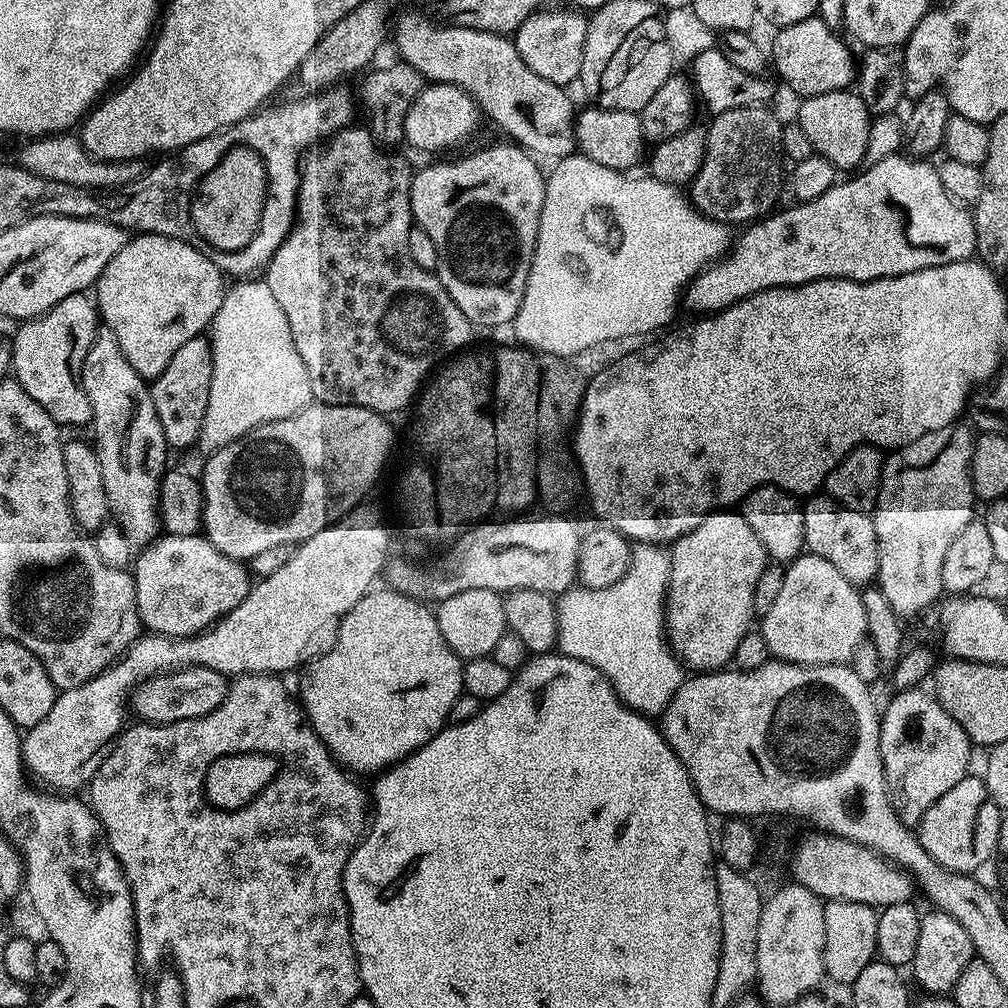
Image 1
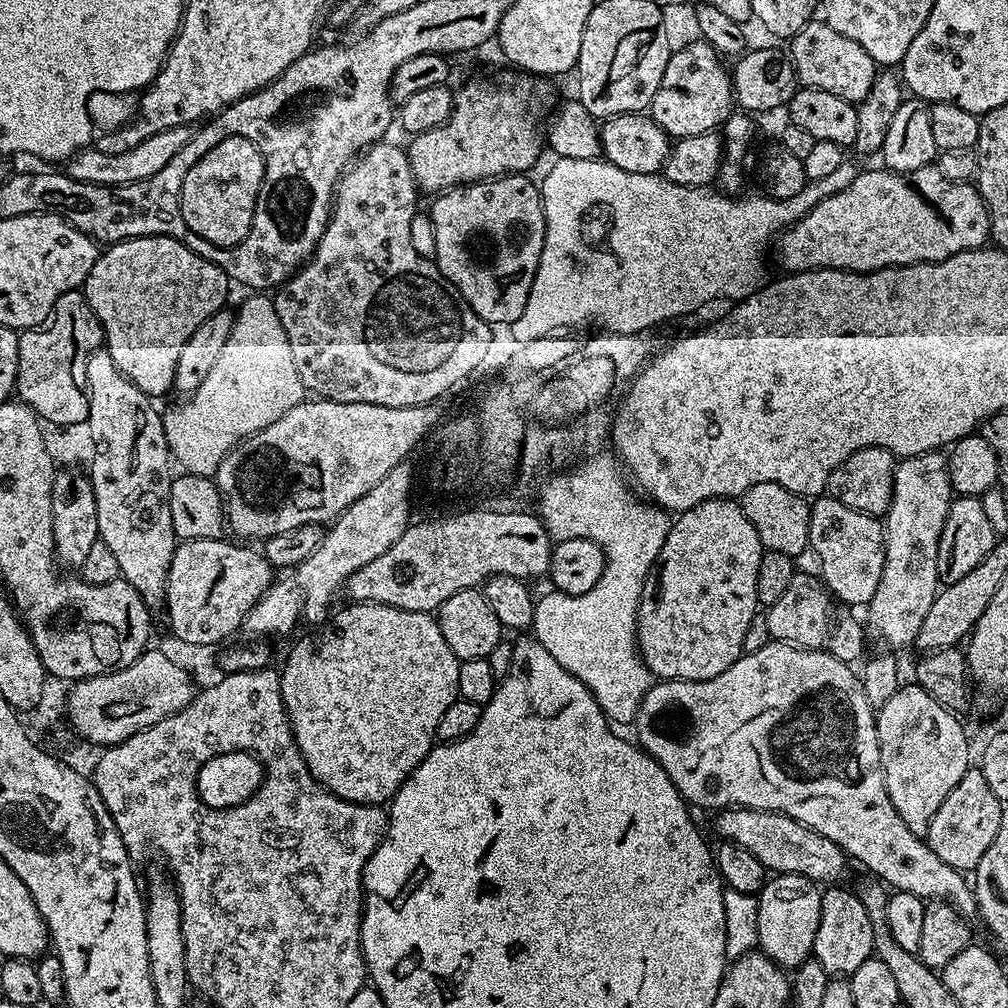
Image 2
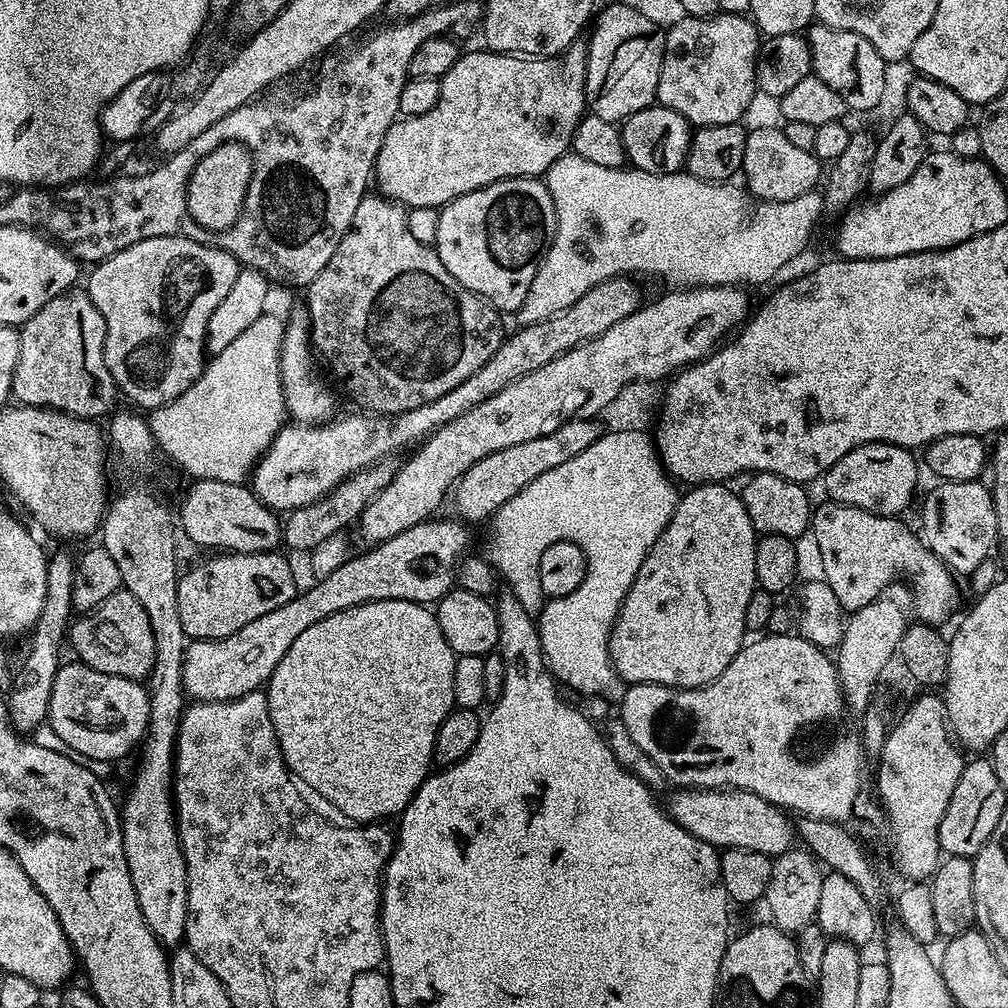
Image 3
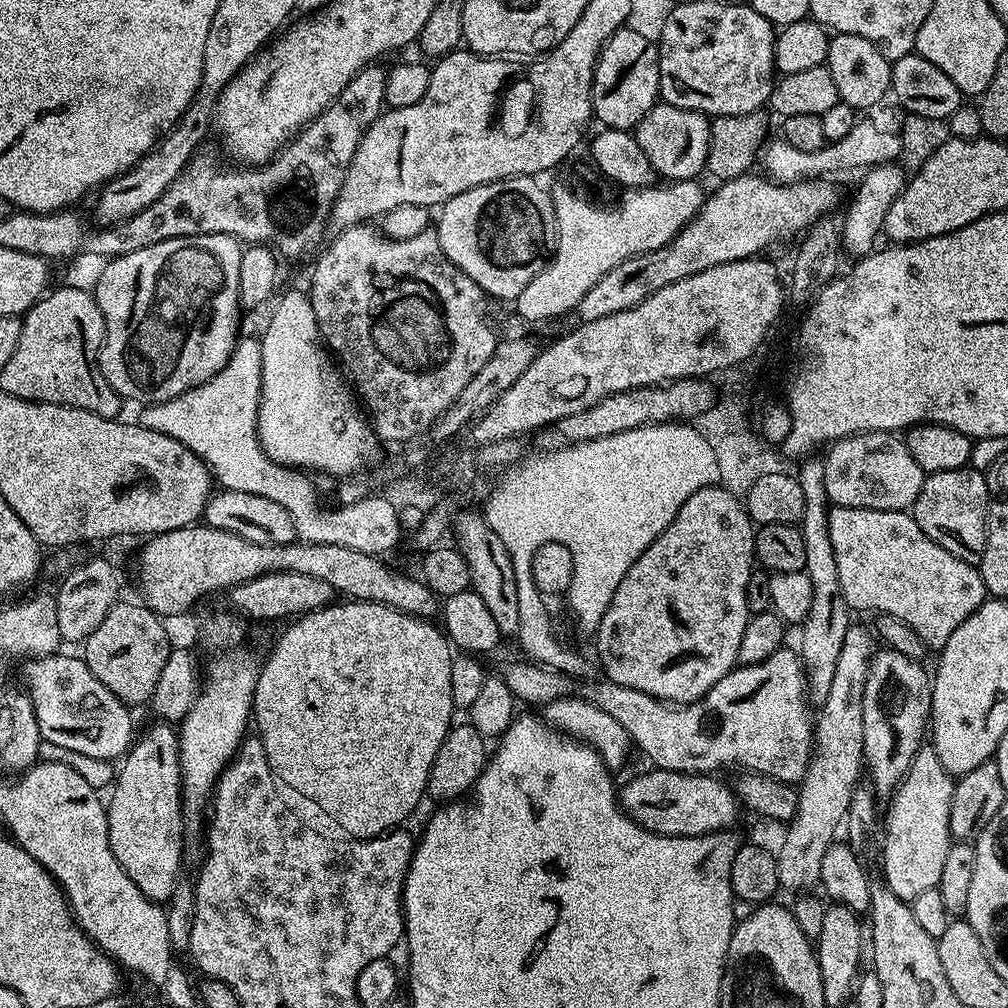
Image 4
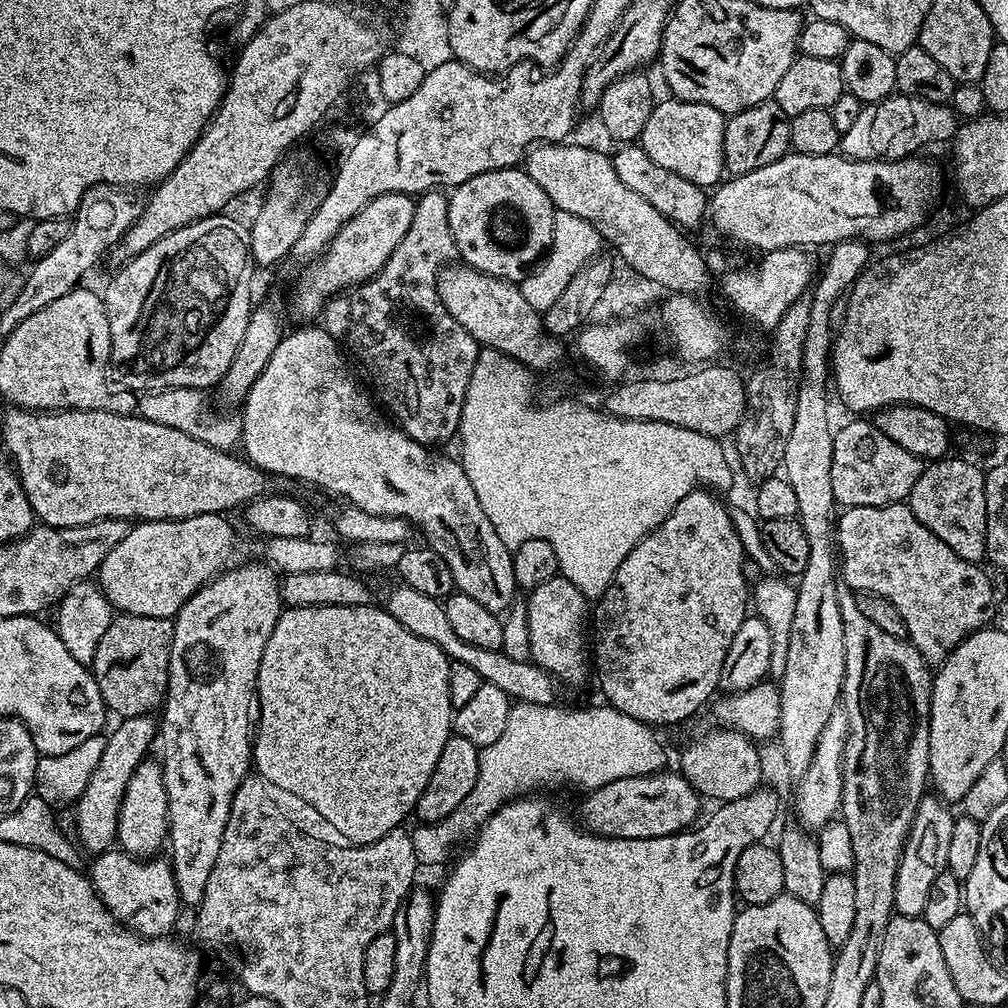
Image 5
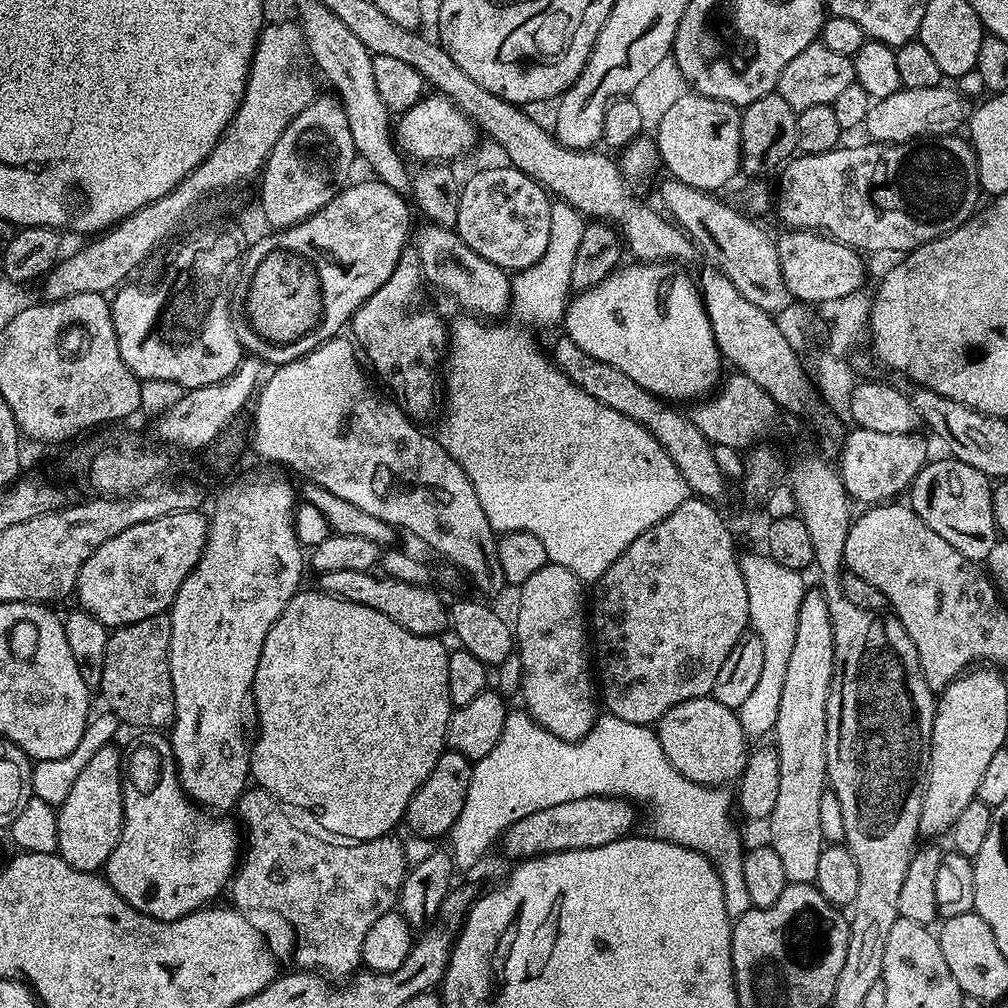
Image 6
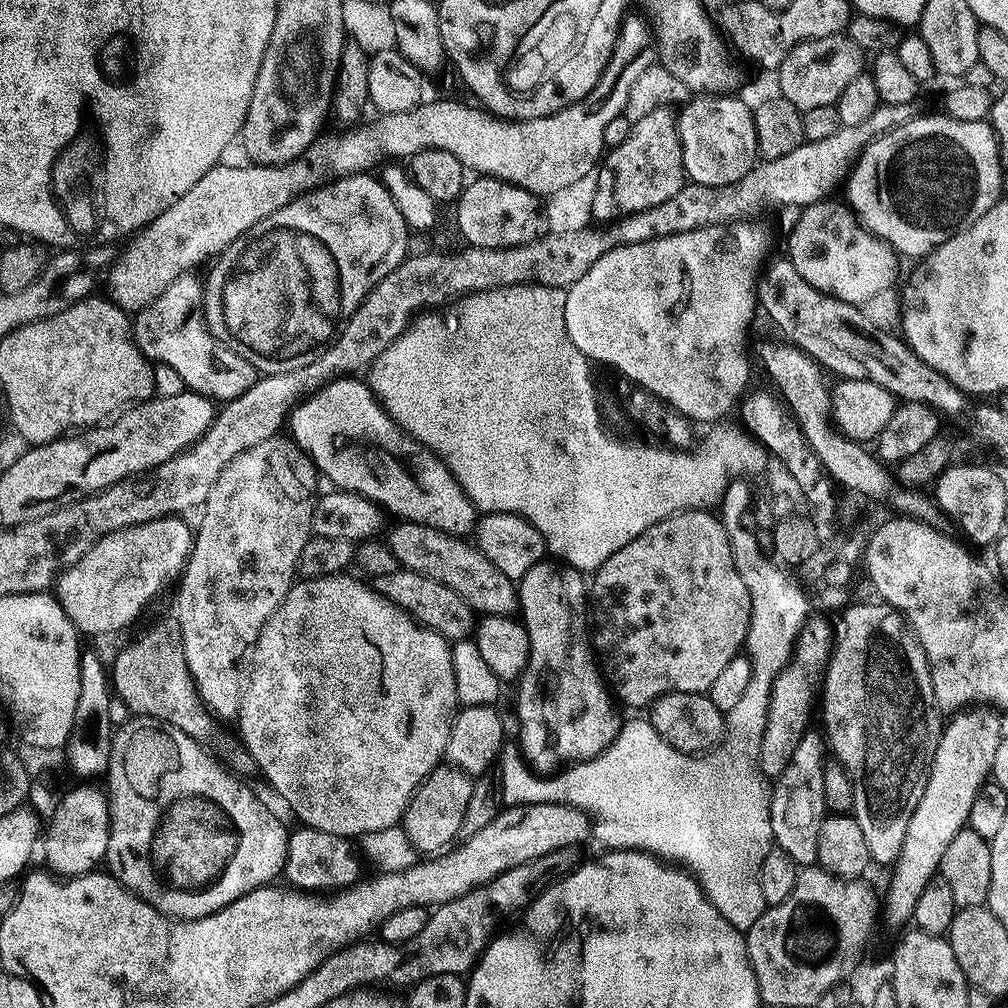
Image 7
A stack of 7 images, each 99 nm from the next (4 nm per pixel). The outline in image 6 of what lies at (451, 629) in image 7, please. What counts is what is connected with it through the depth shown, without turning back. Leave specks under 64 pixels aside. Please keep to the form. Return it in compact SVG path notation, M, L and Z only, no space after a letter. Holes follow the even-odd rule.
M330 570L319 573L319 591L330 594L346 602L358 602L358 606L370 606L370 610L378 610L378 614L386 614L390 622L398 622L406 630L419 636L441 635L440 631L447 629L450 624L450 608L435 592L435 587L410 582L398 582L394 578L375 571L362 570Z

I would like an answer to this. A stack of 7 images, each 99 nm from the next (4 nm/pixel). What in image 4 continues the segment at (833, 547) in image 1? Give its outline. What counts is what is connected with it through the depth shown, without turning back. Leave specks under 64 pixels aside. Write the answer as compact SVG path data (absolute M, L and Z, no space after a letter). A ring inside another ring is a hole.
M833 507L828 513L828 525L830 526L830 546L834 546L834 562L838 562L838 586L842 586L842 598L848 603L849 609L856 612L872 612L876 614L888 613L896 619L909 624L917 632L919 638L929 649L939 650L944 647L944 643L978 610L983 606L988 596L988 587L982 582L982 574L975 563L958 558L950 554L950 550L942 550L938 542L934 542L926 534L922 534L922 526L907 511L887 512L886 510L866 510L865 508L838 508Z

